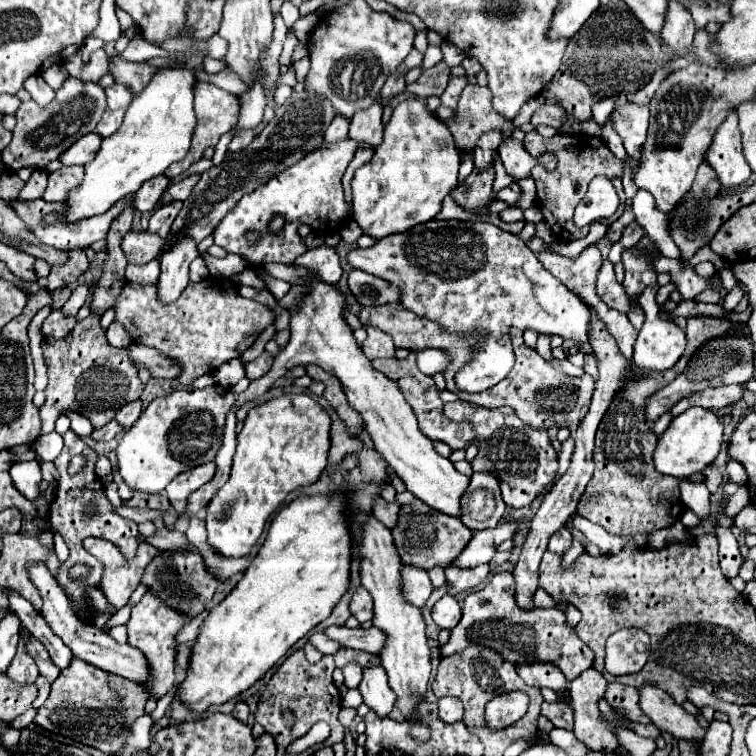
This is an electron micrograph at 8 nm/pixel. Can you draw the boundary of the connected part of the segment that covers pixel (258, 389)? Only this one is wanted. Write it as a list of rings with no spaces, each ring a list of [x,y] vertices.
[[[314,274],[310,278],[308,286],[310,286],[312,292],[304,298],[300,312],[292,312],[292,320],[290,320],[290,334],[292,336],[290,336],[288,346],[274,358],[274,364],[272,364],[268,374],[264,374],[260,380],[252,382],[244,392],[236,394],[236,402],[226,416],[222,448],[216,456],[216,466],[218,466],[216,474],[208,484],[198,488],[190,496],[186,516],[194,516],[200,508],[206,508],[208,498],[212,498],[214,492],[220,490],[224,482],[228,482],[232,456],[234,456],[234,450],[236,450],[236,432],[234,432],[236,410],[246,402],[258,400],[290,368],[294,368],[298,364],[302,364],[302,366],[318,364],[326,372],[340,378],[350,406],[356,412],[360,412],[360,416],[364,418],[366,432],[370,434],[370,440],[372,440],[374,448],[382,454],[382,458],[388,462],[388,466],[404,480],[406,490],[412,492],[416,498],[424,500],[428,506],[436,508],[438,512],[460,518],[462,516],[460,498],[466,492],[466,488],[470,484],[470,478],[460,474],[448,458],[442,458],[440,454],[436,454],[436,450],[432,446],[432,440],[428,440],[428,436],[424,436],[418,430],[416,416],[414,416],[412,408],[406,404],[402,392],[396,388],[396,384],[392,384],[392,380],[388,380],[384,374],[380,374],[378,370],[372,368],[370,360],[364,356],[364,352],[356,344],[356,340],[352,336],[352,328],[342,318],[342,310],[346,306],[346,300],[340,294],[340,290],[336,286],[316,284]]]

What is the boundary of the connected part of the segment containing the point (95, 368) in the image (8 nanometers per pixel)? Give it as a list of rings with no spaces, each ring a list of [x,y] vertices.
[[[90,314],[88,318],[80,320],[68,340],[42,340],[44,358],[48,364],[46,402],[40,408],[42,434],[54,430],[54,422],[64,410],[78,412],[90,418],[94,428],[100,428],[114,418],[118,408],[140,398],[146,384],[140,382],[138,368],[132,362],[128,348],[114,348],[108,344],[100,318],[100,314]]]

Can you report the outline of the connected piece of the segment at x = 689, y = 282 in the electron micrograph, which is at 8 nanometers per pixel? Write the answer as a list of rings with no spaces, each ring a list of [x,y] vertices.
[[[666,256],[656,258],[656,270],[658,270],[658,274],[660,272],[670,272],[672,274],[672,280],[678,284],[678,292],[682,294],[684,300],[696,298],[702,290],[708,288],[708,284],[712,280],[718,280],[718,276],[712,276],[710,280],[704,280],[694,272],[694,268],[684,268],[680,264],[680,260],[672,260],[672,258],[666,258]]]

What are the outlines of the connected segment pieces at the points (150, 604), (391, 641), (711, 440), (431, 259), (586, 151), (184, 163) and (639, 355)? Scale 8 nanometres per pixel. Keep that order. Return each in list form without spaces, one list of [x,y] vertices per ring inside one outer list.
[[[142,596],[142,600],[132,608],[130,620],[126,624],[128,630],[128,644],[138,648],[144,658],[148,660],[148,678],[144,682],[144,688],[148,690],[150,698],[162,698],[168,690],[174,688],[174,656],[176,656],[176,640],[174,636],[182,628],[184,622],[188,622],[188,616],[180,616],[180,612],[168,610],[164,602],[156,600],[156,596]]]
[[[372,514],[362,524],[362,538],[358,542],[358,550],[360,550],[360,554],[358,554],[360,582],[374,598],[372,624],[388,634],[386,646],[380,652],[380,658],[382,658],[382,666],[388,674],[388,684],[396,694],[396,708],[400,708],[404,718],[412,724],[408,734],[418,744],[424,744],[430,740],[432,730],[422,722],[414,722],[414,720],[420,720],[416,712],[418,712],[418,706],[426,698],[426,686],[430,680],[430,646],[428,646],[428,638],[424,634],[422,612],[420,612],[420,608],[412,608],[410,604],[406,604],[406,600],[402,600],[402,592],[400,592],[402,564],[400,564],[400,556],[396,556],[396,548],[392,544],[392,532],[384,524],[380,524],[380,520],[376,520]]]
[[[688,408],[680,416],[676,416],[666,432],[658,438],[654,450],[654,466],[660,474],[684,478],[694,472],[702,472],[708,464],[714,462],[722,446],[722,424],[720,420],[704,408]]]
[[[434,218],[404,234],[386,236],[370,248],[350,250],[348,264],[396,284],[404,290],[404,308],[436,320],[444,330],[458,334],[470,334],[478,326],[488,330],[484,344],[456,376],[458,388],[466,392],[482,392],[512,370],[512,326],[520,330],[532,328],[548,336],[556,334],[578,344],[588,342],[590,308],[556,280],[516,234],[488,222]]]
[[[536,130],[528,132],[524,138],[524,148],[528,150],[528,154],[532,158],[544,154],[544,152],[552,152],[558,158],[558,168],[548,172],[542,166],[534,166],[532,168],[532,178],[536,182],[536,198],[538,198],[538,208],[544,214],[544,220],[550,224],[552,232],[562,238],[562,240],[576,240],[576,238],[584,238],[588,233],[588,227],[578,228],[572,222],[574,216],[574,208],[576,204],[582,200],[582,196],[586,194],[586,188],[590,184],[590,180],[598,174],[606,176],[620,196],[620,204],[617,211],[607,219],[600,220],[601,223],[609,227],[624,212],[626,208],[625,199],[623,198],[623,186],[620,176],[622,176],[622,160],[616,158],[610,148],[606,146],[606,142],[602,138],[596,136],[588,136],[588,134],[556,134],[552,138],[542,138]]]
[[[196,82],[196,86],[194,86],[194,112],[196,112],[198,122],[196,122],[196,130],[194,130],[194,134],[192,134],[192,146],[190,146],[190,150],[188,150],[183,160],[166,168],[164,176],[168,176],[170,180],[176,178],[176,176],[180,176],[184,170],[190,168],[190,164],[194,164],[196,160],[202,158],[202,152],[204,152],[208,146],[216,146],[218,138],[220,138],[224,132],[228,132],[228,130],[236,124],[236,120],[238,120],[238,110],[240,110],[240,98],[238,98],[238,96],[234,96],[234,94],[230,94],[230,92],[222,90],[222,88],[218,88],[216,84]]]
[[[647,287],[641,296],[639,297],[639,303],[642,304],[645,313],[644,326],[638,334],[638,340],[634,344],[634,364],[638,368],[644,368],[644,370],[656,370],[656,372],[662,372],[662,370],[668,370],[672,368],[678,358],[682,356],[684,352],[684,346],[686,346],[686,336],[684,336],[684,330],[680,330],[674,322],[670,320],[662,320],[658,314],[660,314],[660,308],[656,304],[655,296],[657,289],[653,287]]]

